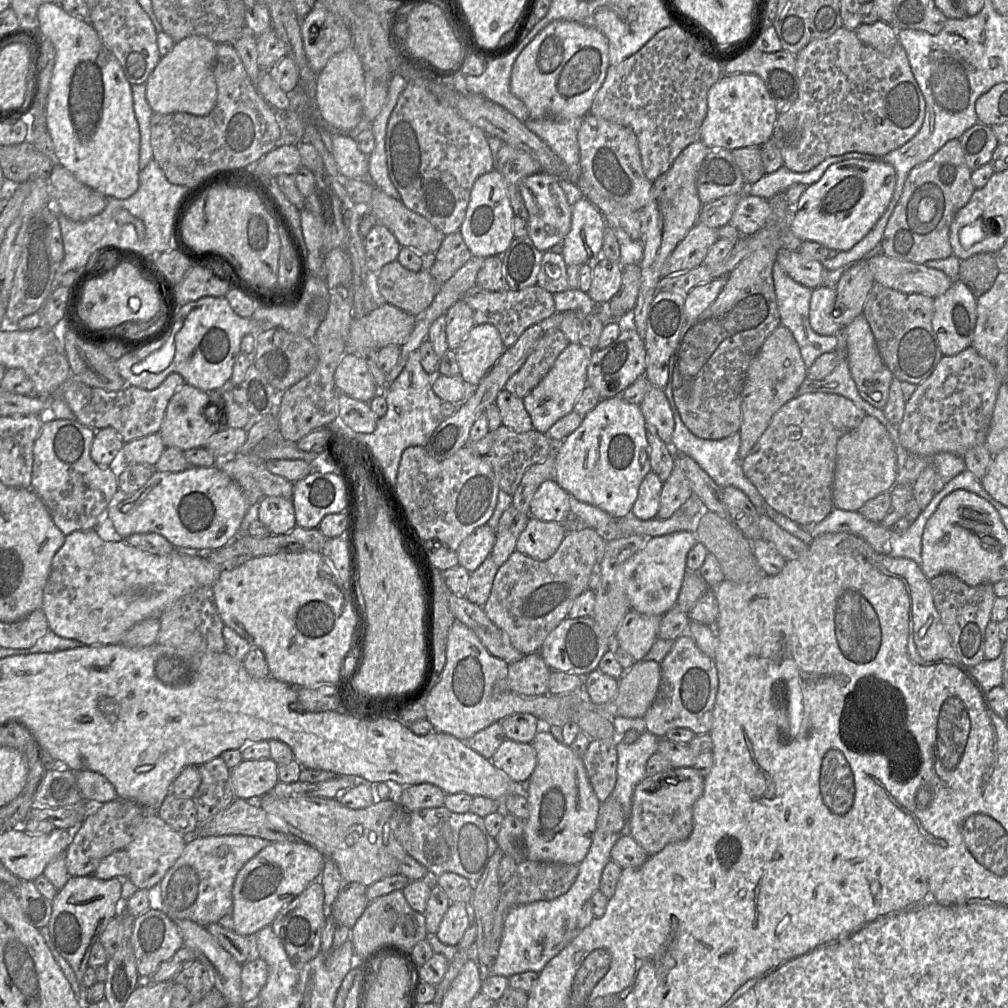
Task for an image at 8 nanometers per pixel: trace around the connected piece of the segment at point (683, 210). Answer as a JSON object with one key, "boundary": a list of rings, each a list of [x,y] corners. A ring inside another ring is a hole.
{"boundary":[[[702,141],[688,145],[677,156],[670,168],[653,182],[651,198],[639,210],[644,254],[639,264],[641,268],[640,289],[628,322],[643,339],[646,331],[648,309],[657,292],[657,284],[662,277],[662,267],[678,243],[684,239],[698,221],[703,204],[699,199],[696,188],[696,175],[709,150]]]}

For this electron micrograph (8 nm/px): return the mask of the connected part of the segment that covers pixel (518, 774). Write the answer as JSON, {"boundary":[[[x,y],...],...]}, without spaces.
{"boundary":[[[506,739],[491,758],[492,764],[513,781],[525,784],[537,764],[537,753],[530,743]]]}

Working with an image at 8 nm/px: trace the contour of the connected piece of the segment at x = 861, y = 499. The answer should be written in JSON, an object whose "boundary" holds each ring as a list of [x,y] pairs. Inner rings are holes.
{"boundary":[[[866,415],[862,422],[842,436],[836,446],[836,465],[832,482],[832,503],[835,508],[857,512],[867,501],[890,491],[896,484],[897,455],[893,440],[886,427],[873,416]]]}

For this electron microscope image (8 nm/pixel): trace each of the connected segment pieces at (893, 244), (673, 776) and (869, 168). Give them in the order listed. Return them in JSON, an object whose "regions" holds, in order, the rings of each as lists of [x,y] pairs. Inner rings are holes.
{"regions":[[[[959,139],[949,140],[929,160],[914,167],[886,225],[879,251],[890,258],[915,264],[951,256],[950,226],[957,212],[969,202],[976,190],[972,172]]],[[[679,767],[647,776],[636,786],[628,821],[629,834],[649,856],[691,835],[693,808],[703,793],[704,781],[705,777],[694,767]]],[[[849,159],[834,163],[819,181],[806,187],[792,210],[790,233],[800,241],[815,241],[830,250],[850,250],[886,211],[895,186],[896,171],[886,162]]]]}

